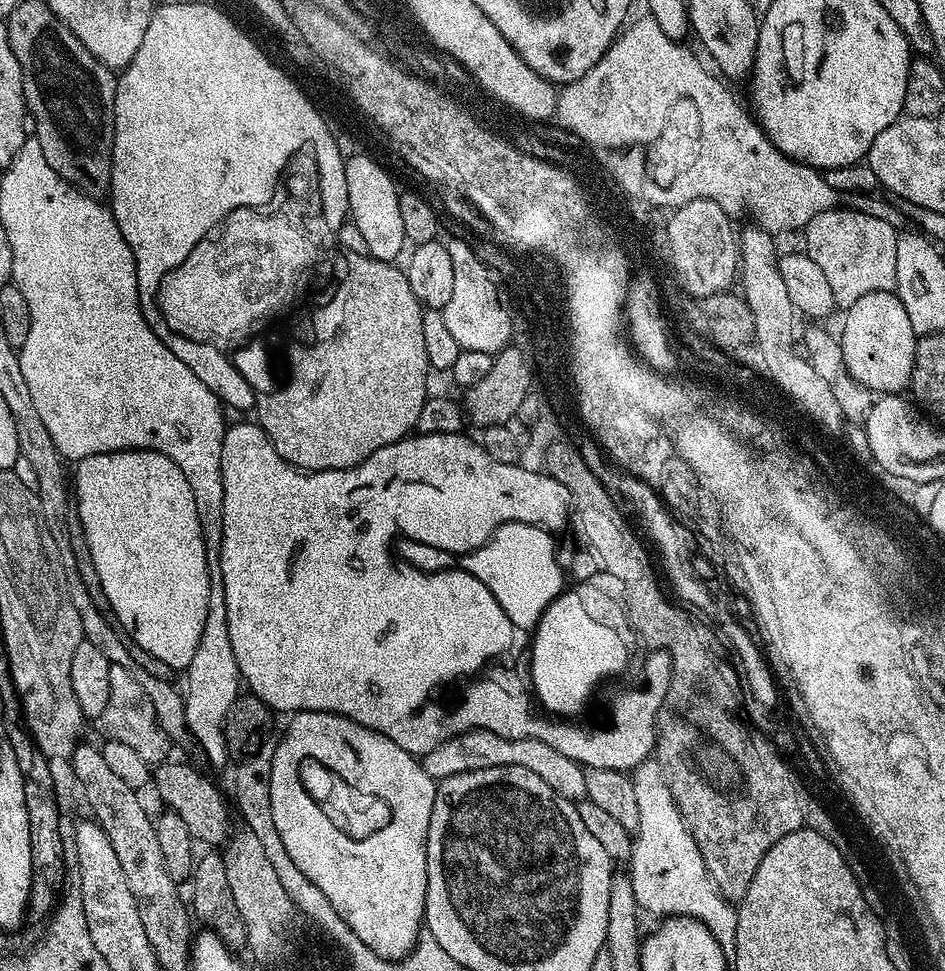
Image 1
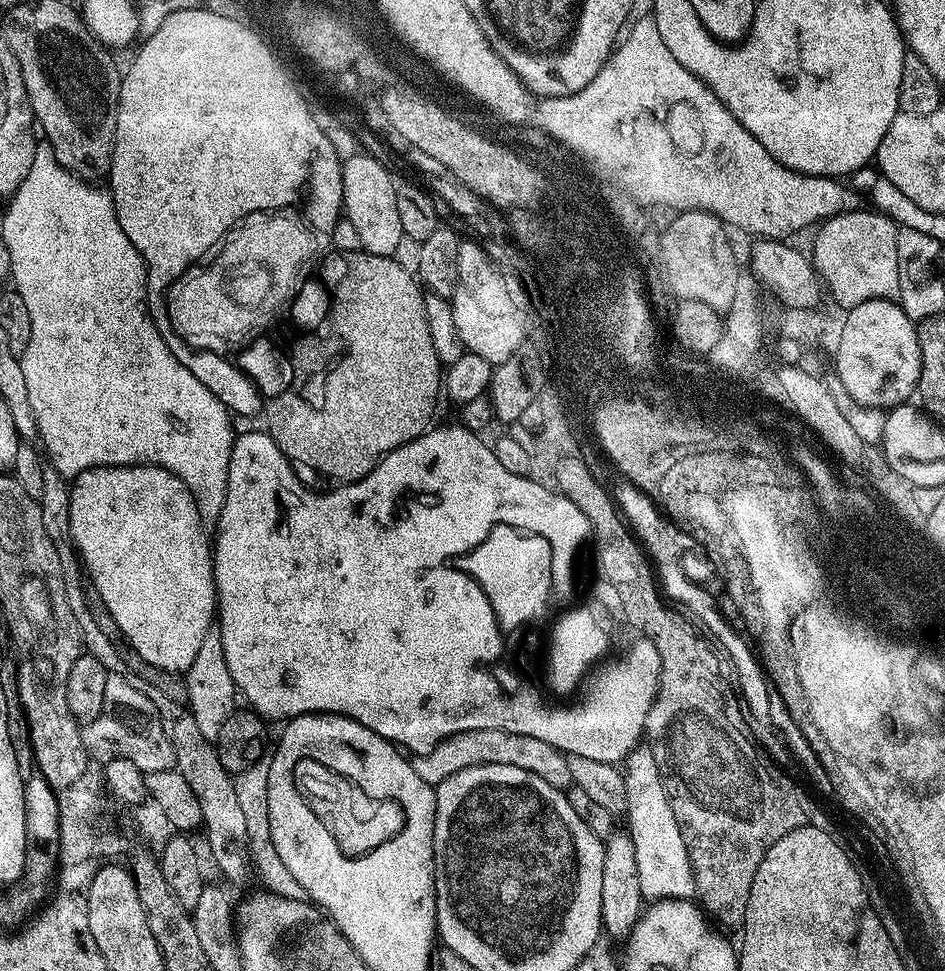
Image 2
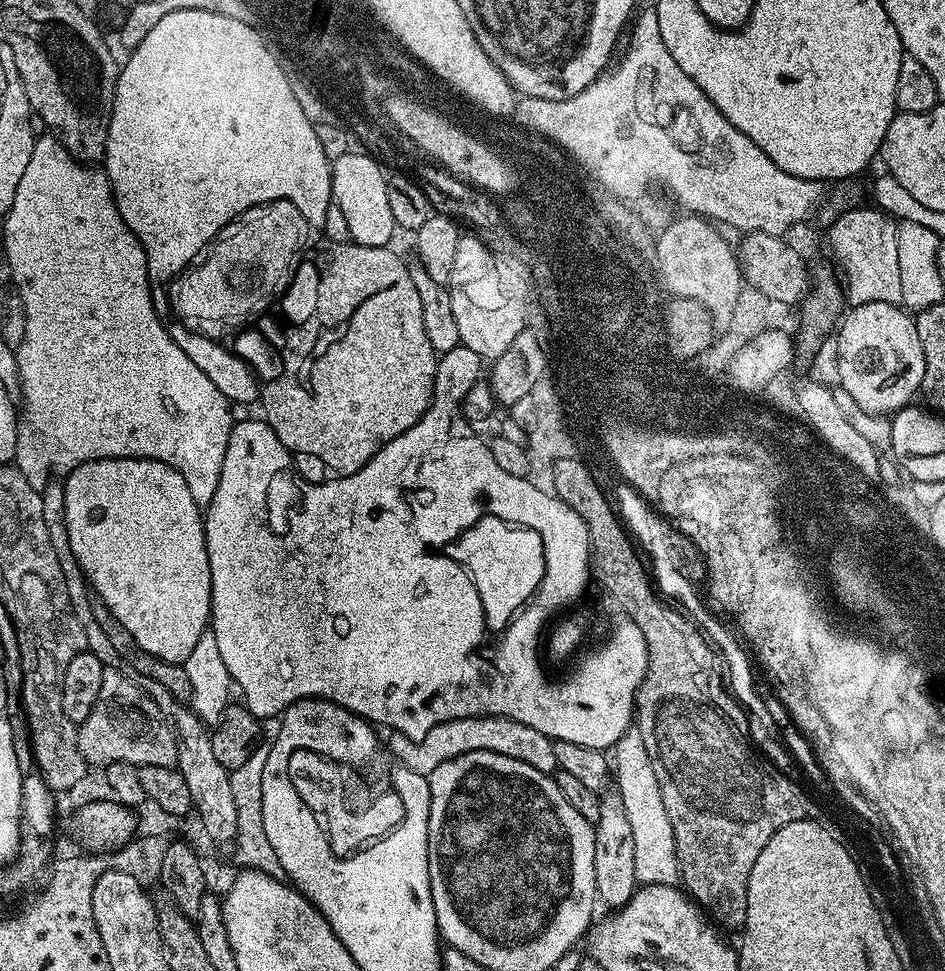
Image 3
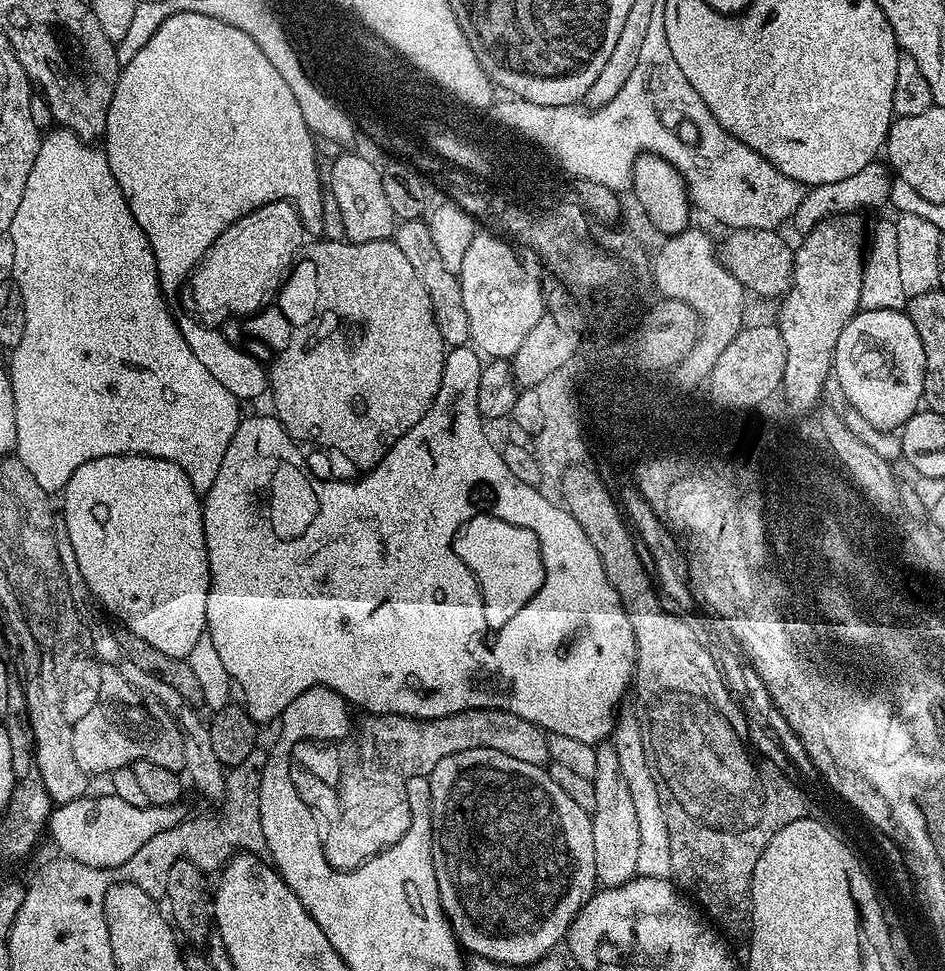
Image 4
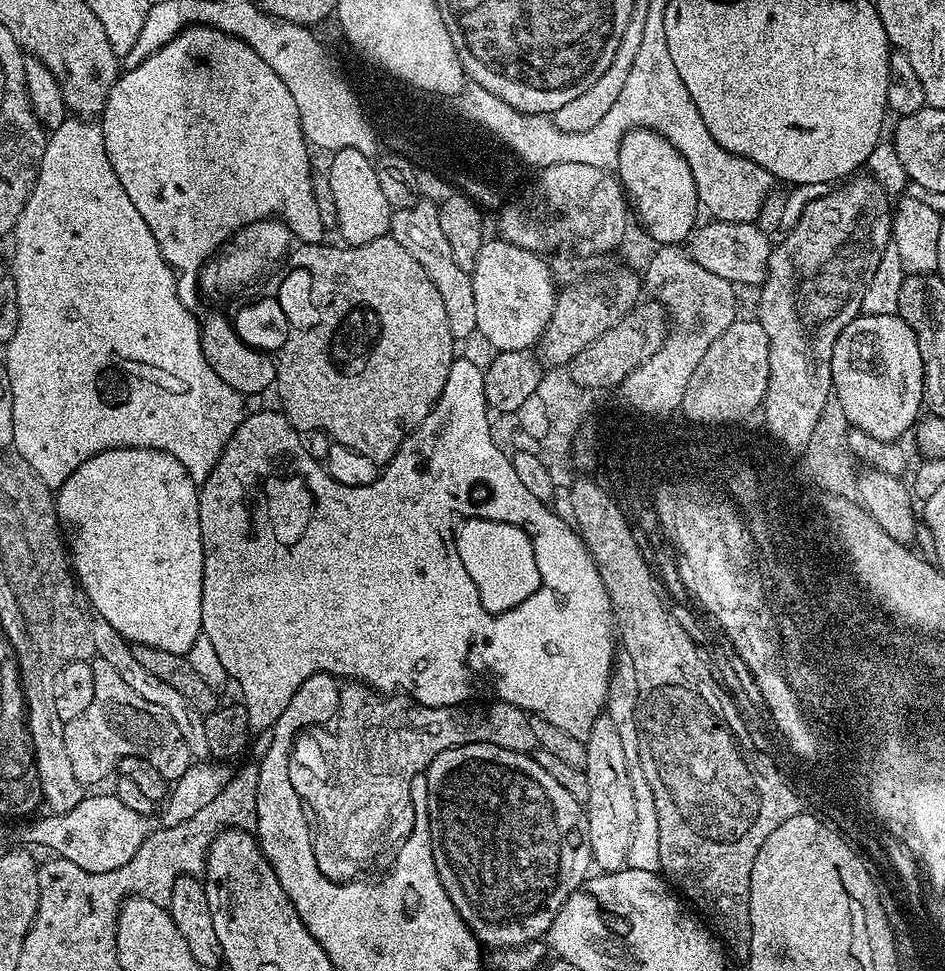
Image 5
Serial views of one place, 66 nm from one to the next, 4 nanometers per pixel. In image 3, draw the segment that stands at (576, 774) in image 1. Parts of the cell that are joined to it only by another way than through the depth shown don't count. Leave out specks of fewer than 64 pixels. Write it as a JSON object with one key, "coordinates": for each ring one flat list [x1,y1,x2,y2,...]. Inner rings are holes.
{"coordinates":[[471,716,465,720,451,720,449,724,439,724,432,729,430,742,404,740,402,746,405,760,403,763,411,771,423,776,428,776,432,769,442,766,442,762,467,752,493,752,506,758,518,758,518,762,526,762,534,766,534,770,549,774,555,773,558,768,554,758,554,741,549,736,501,716]]}

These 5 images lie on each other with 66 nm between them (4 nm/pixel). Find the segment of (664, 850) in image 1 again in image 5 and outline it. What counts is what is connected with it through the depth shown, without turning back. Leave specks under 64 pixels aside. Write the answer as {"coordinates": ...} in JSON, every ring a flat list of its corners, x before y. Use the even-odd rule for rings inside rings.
{"coordinates":[[619,649,613,657,610,682,606,685,606,714,618,726,618,734,622,737,622,747,626,750,626,762,630,770,630,786,634,786,634,806,636,807,636,829,634,842,630,846,627,867,634,870,661,871,658,858,658,810,654,806,654,794,650,790,650,782,646,782,646,774,642,774,640,765,640,721,636,714,638,706,638,674,634,670,634,662,628,651]]}

